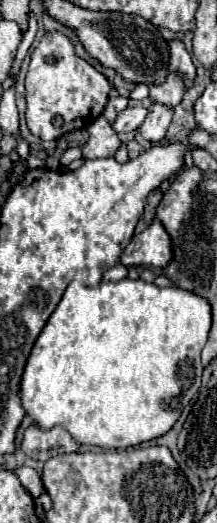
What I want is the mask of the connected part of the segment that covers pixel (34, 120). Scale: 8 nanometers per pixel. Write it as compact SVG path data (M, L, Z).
M56 30L46 32L40 44L32 52L30 68L26 74L26 124L34 136L42 140L58 140L62 134L70 130L90 126L104 112L110 90L112 84L108 82L108 78L102 72L98 72L94 66L90 66L90 62L84 62L80 56L76 56L74 44L66 34Z

